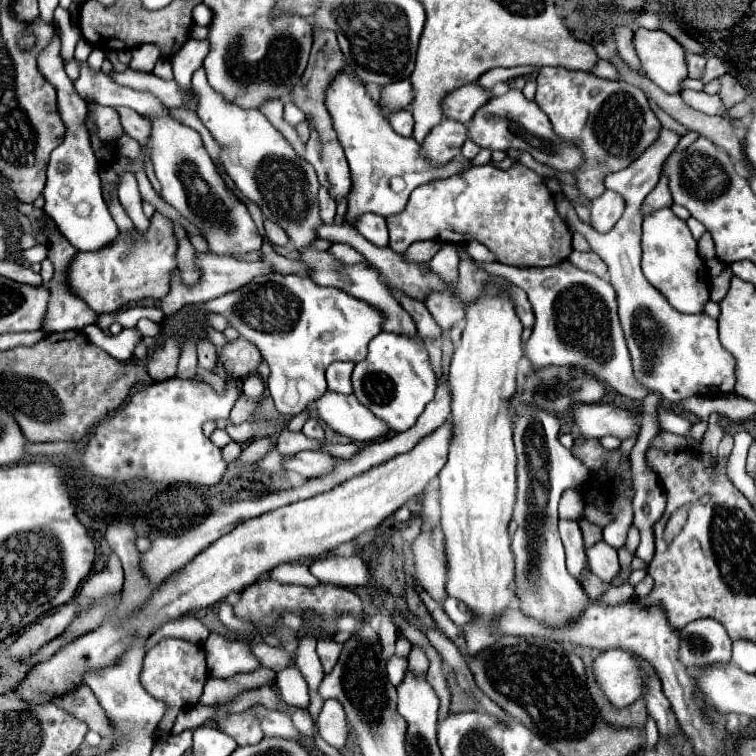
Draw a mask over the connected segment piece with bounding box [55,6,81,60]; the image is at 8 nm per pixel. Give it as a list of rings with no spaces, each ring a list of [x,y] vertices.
[[[59,6],[55,8],[55,28],[57,28],[57,34],[61,38],[61,56],[65,60],[71,60],[75,44],[81,40],[81,32],[71,22],[71,14]]]

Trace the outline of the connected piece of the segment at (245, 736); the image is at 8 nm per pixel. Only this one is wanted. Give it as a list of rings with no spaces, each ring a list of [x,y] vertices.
[[[233,698],[215,704],[213,706],[215,708],[215,714],[213,714],[213,720],[211,722],[219,730],[223,730],[229,736],[233,736],[239,746],[257,744],[265,734],[261,730],[259,718],[255,714],[255,706],[243,710],[243,712],[229,712],[229,706],[231,704],[233,704]]]

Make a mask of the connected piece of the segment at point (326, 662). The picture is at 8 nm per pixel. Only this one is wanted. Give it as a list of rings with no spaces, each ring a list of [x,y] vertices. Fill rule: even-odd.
[[[321,638],[317,642],[317,654],[321,658],[321,664],[323,664],[323,670],[325,672],[331,672],[333,670],[335,662],[339,660],[341,650],[343,650],[343,644],[339,644],[339,642],[331,640],[331,638]]]

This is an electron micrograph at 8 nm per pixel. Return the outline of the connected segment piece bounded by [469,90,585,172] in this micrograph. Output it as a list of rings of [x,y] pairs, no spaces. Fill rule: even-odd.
[[[509,90],[501,96],[493,96],[477,116],[473,116],[469,124],[469,136],[475,144],[489,150],[527,150],[537,162],[557,170],[557,172],[573,172],[585,164],[585,158],[581,154],[581,148],[577,144],[559,138],[553,132],[553,126],[547,118],[547,114],[537,108],[535,102],[525,100],[525,96],[519,90]]]

